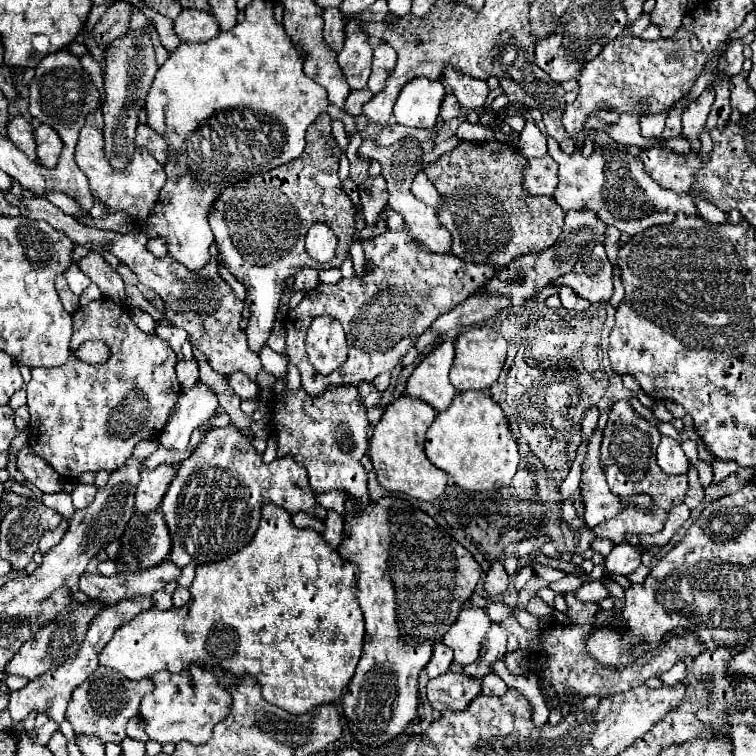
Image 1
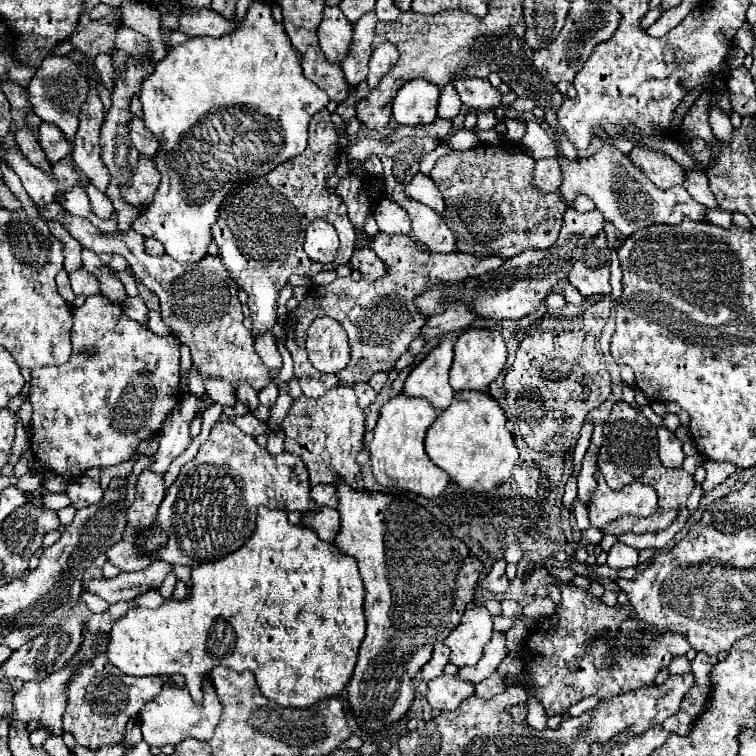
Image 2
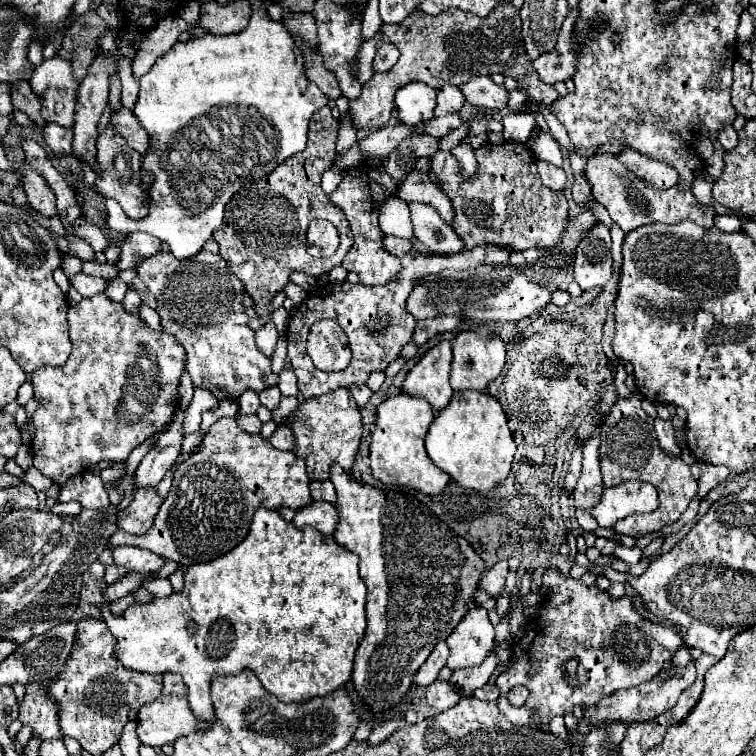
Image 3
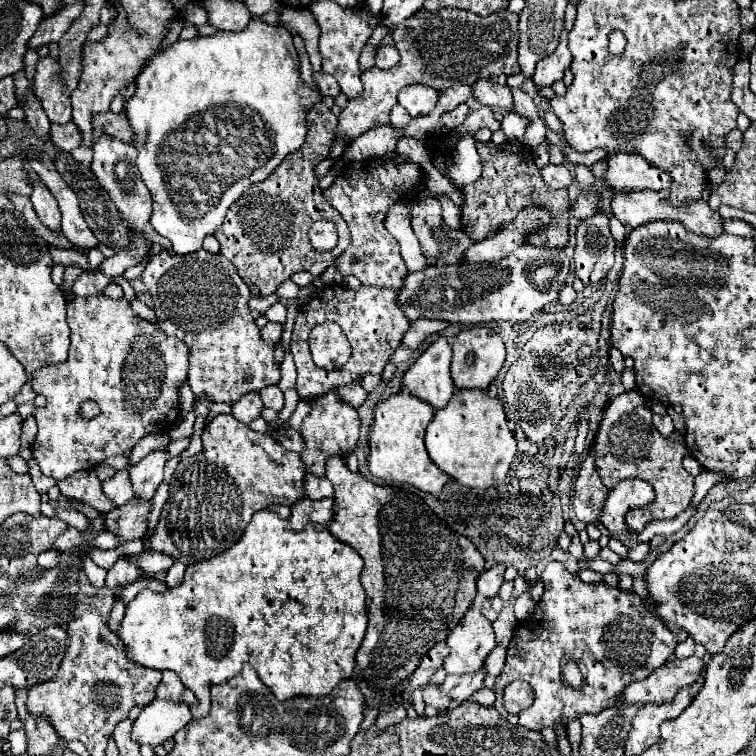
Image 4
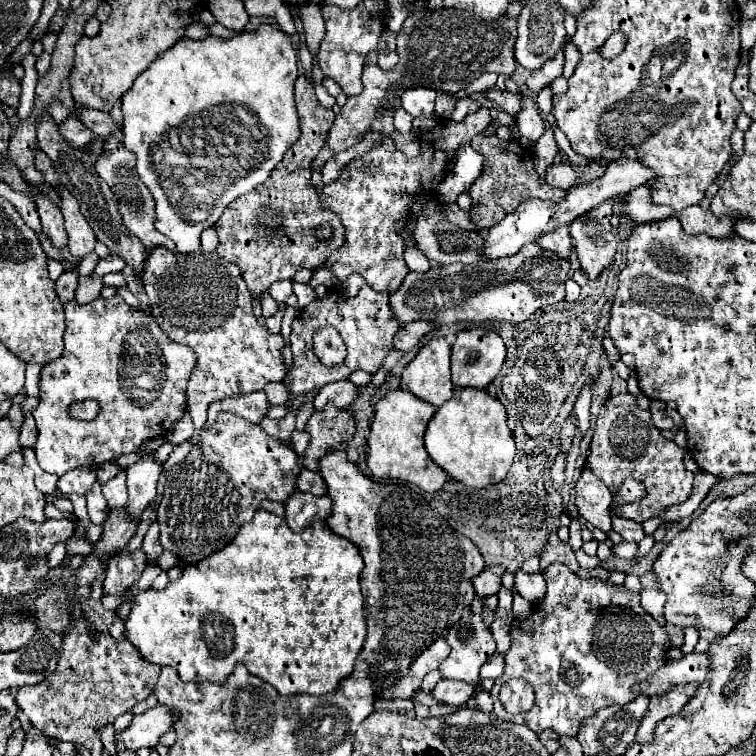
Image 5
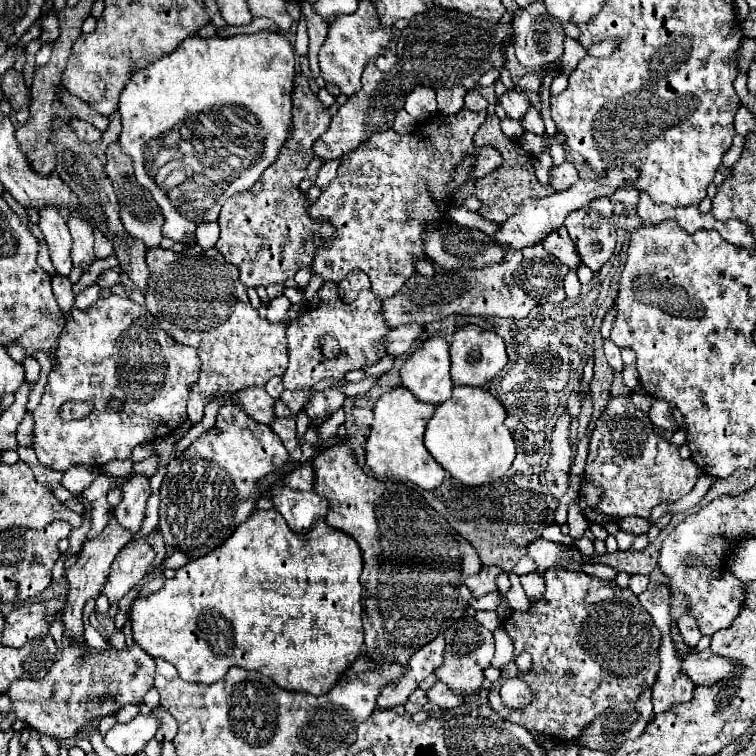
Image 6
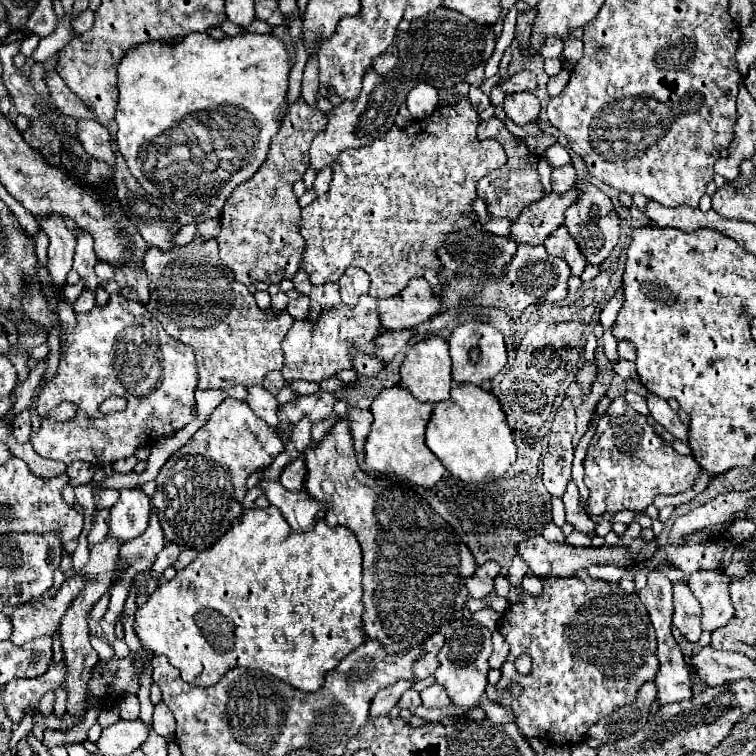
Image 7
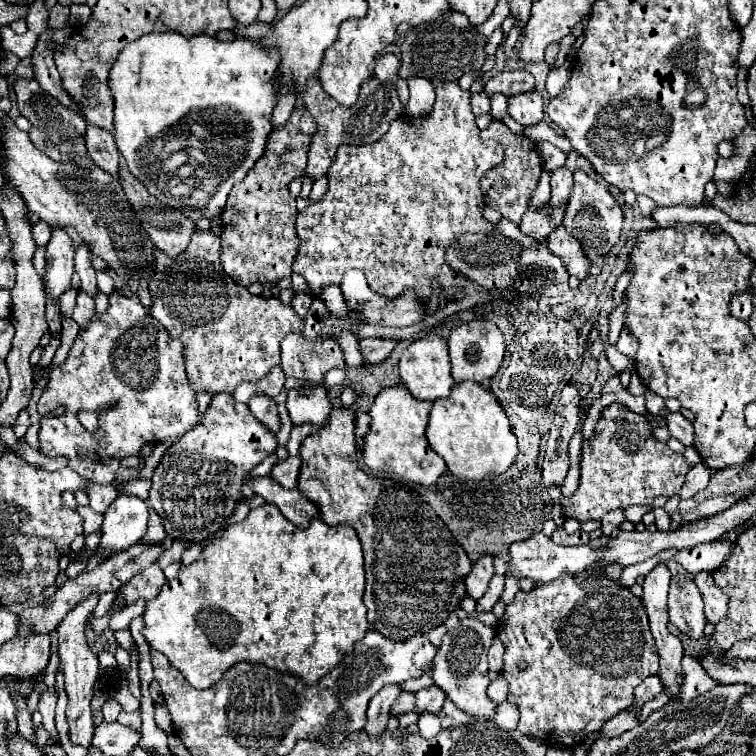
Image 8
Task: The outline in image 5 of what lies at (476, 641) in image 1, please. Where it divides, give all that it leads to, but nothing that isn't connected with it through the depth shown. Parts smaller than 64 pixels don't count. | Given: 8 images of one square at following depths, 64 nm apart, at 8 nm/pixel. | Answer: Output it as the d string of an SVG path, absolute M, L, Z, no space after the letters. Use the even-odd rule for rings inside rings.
M466 612L446 634L446 642L450 646L450 654L448 658L440 664L440 672L444 678L456 678L456 680L466 680L468 684L478 684L478 674L480 674L480 666L484 662L488 662L488 658L496 652L496 642L492 638L492 632L488 628L488 624L484 624L480 614L474 612Z

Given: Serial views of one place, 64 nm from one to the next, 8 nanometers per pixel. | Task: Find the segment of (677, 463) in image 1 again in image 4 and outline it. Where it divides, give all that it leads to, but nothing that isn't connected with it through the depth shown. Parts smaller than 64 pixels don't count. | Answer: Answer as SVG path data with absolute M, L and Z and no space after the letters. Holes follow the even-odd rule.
M654 414L654 426L656 426L656 430L658 430L664 438L668 438L668 436L674 432L674 426L672 426L670 416L660 416L660 414Z

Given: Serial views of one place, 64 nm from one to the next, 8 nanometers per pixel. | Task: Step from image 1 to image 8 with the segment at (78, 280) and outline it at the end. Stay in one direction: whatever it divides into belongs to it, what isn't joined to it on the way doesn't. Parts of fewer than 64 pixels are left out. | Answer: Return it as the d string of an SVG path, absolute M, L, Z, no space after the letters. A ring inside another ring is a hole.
M80 292L78 298L76 298L76 306L74 306L72 318L84 328L88 324L88 320L92 318L92 314L94 314L94 298L88 296L86 292Z

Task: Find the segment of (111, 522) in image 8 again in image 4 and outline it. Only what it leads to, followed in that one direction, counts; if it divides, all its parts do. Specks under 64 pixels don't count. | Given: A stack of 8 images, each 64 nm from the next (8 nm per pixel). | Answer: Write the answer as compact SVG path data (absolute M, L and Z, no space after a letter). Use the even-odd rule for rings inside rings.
M168 448L150 452L134 468L130 468L130 480L136 498L152 498L158 484L164 480L164 464L170 460Z

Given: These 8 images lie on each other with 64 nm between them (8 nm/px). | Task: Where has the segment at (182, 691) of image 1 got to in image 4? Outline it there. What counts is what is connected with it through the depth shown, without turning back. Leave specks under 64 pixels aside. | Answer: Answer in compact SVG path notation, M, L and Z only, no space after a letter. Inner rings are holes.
M152 700L152 704L144 706L140 716L134 722L132 738L138 744L158 746L168 738L192 722L192 714L188 704L174 700Z

